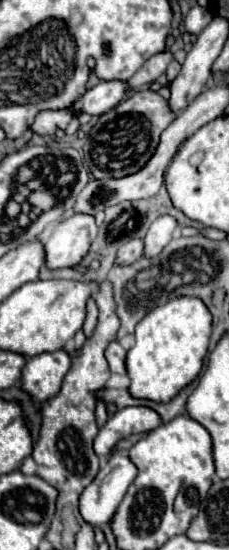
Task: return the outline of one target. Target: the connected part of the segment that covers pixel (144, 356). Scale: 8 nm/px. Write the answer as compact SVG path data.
M173 298L151 310L135 330L135 346L127 352L127 374L131 378L131 394L155 402L169 402L201 372L203 358L209 348L211 312L201 298Z

